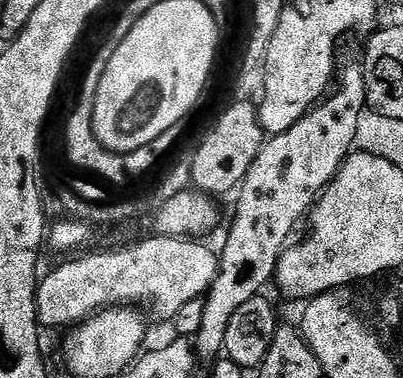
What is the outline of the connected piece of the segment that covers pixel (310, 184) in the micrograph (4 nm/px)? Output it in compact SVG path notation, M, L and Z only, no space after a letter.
M360 62L340 64L335 75L335 86L317 106L309 112L287 133L279 133L266 138L261 144L261 151L255 157L251 169L245 175L237 195L237 212L233 215L233 224L229 227L229 236L225 244L219 247L217 276L204 296L203 323L195 337L195 350L198 360L213 361L224 352L224 337L231 317L251 300L260 296L264 287L274 282L277 274L277 262L285 251L285 244L290 242L297 222L304 220L313 210L314 203L321 197L327 184L337 176L338 169L345 164L355 141L355 128L358 126L359 113L366 107L364 69Z

